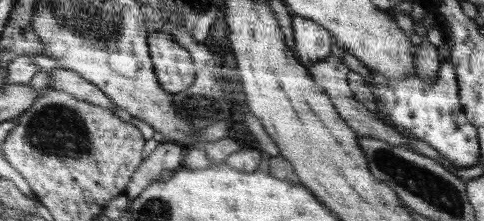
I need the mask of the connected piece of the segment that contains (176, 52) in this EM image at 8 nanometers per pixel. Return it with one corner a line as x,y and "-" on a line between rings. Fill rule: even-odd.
165,31
150,34
150,55
158,83
168,93
185,91
197,78
197,68
190,51

